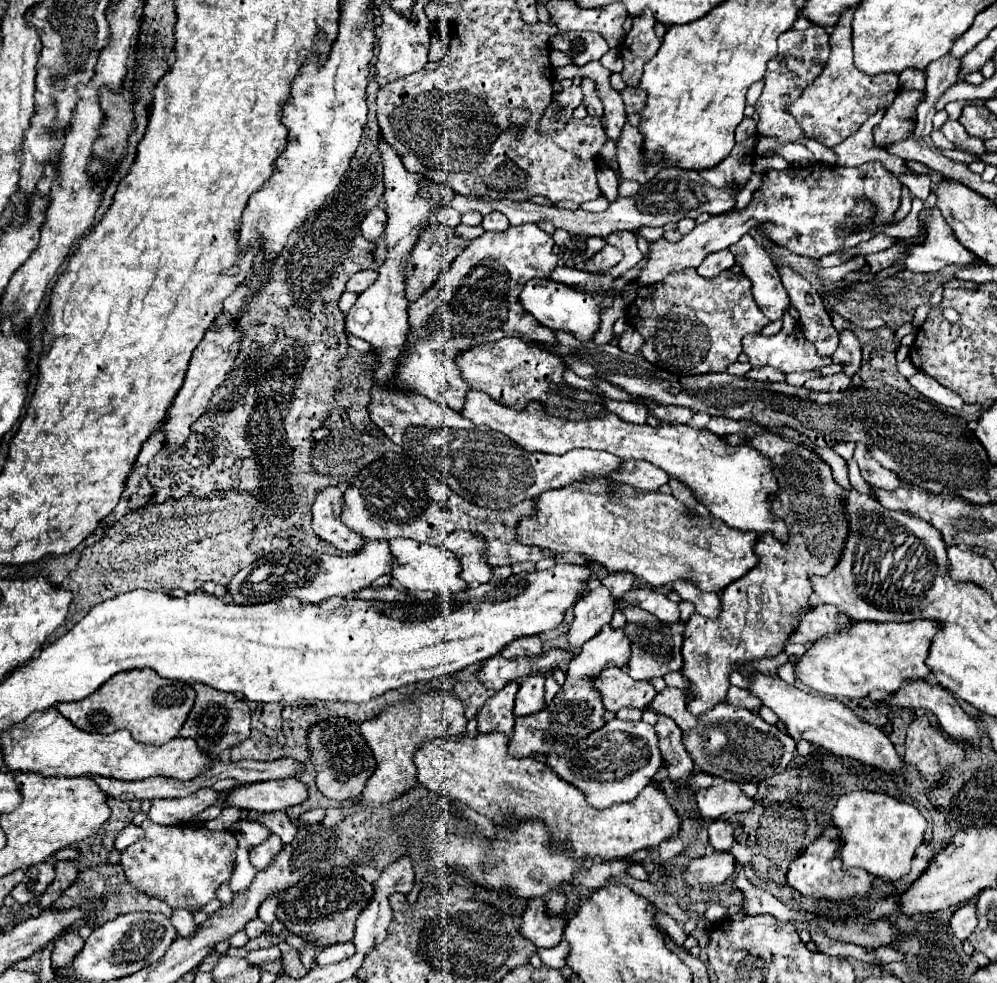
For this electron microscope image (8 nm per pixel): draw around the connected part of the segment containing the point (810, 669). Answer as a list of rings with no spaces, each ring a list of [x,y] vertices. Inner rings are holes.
[[[912,620],[912,622],[854,622],[844,632],[834,632],[832,636],[824,636],[812,644],[796,662],[794,672],[796,678],[806,684],[808,688],[822,692],[832,698],[864,698],[872,690],[884,690],[888,694],[896,692],[902,682],[926,678],[930,674],[930,668],[926,666],[928,648],[932,642],[932,636],[936,634],[936,622],[932,620]]]

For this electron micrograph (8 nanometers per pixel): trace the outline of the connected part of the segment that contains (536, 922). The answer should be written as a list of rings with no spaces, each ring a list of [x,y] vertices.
[[[532,898],[522,914],[522,934],[538,948],[552,948],[560,942],[566,918],[562,914],[550,914],[544,898]]]

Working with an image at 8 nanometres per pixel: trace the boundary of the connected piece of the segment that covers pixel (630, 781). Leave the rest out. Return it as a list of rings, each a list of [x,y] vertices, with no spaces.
[[[610,720],[604,728],[592,732],[592,736],[584,736],[584,740],[576,740],[574,748],[564,756],[546,756],[546,764],[552,772],[558,772],[562,780],[582,788],[588,804],[592,808],[608,808],[612,804],[634,800],[656,776],[662,766],[662,756],[658,750],[658,738],[654,726],[646,722],[624,722]]]

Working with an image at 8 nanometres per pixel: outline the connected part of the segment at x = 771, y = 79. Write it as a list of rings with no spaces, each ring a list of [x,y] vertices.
[[[810,26],[808,30],[788,30],[778,38],[778,54],[774,60],[768,62],[766,76],[764,76],[764,90],[762,96],[756,104],[758,112],[758,132],[764,136],[772,136],[778,142],[796,142],[804,138],[804,132],[796,124],[796,120],[784,112],[788,104],[792,104],[800,92],[812,84],[812,80],[822,72],[826,60],[830,54],[830,44],[828,44],[828,34],[820,26]]]

